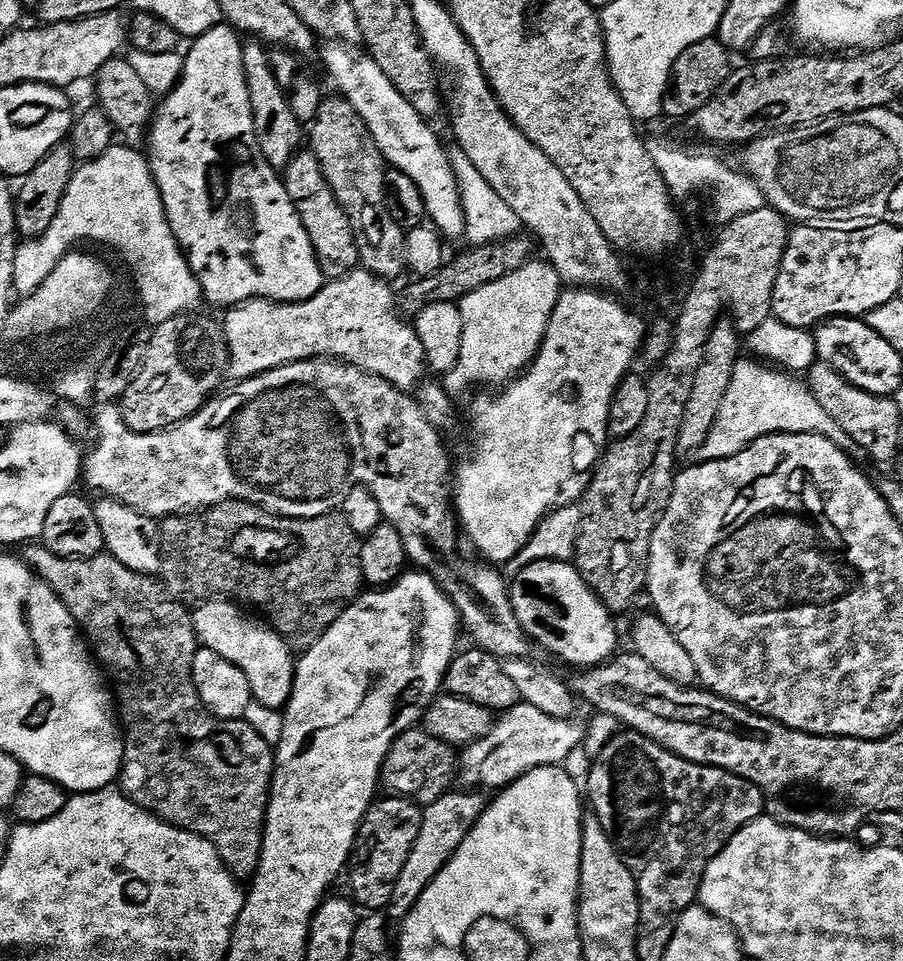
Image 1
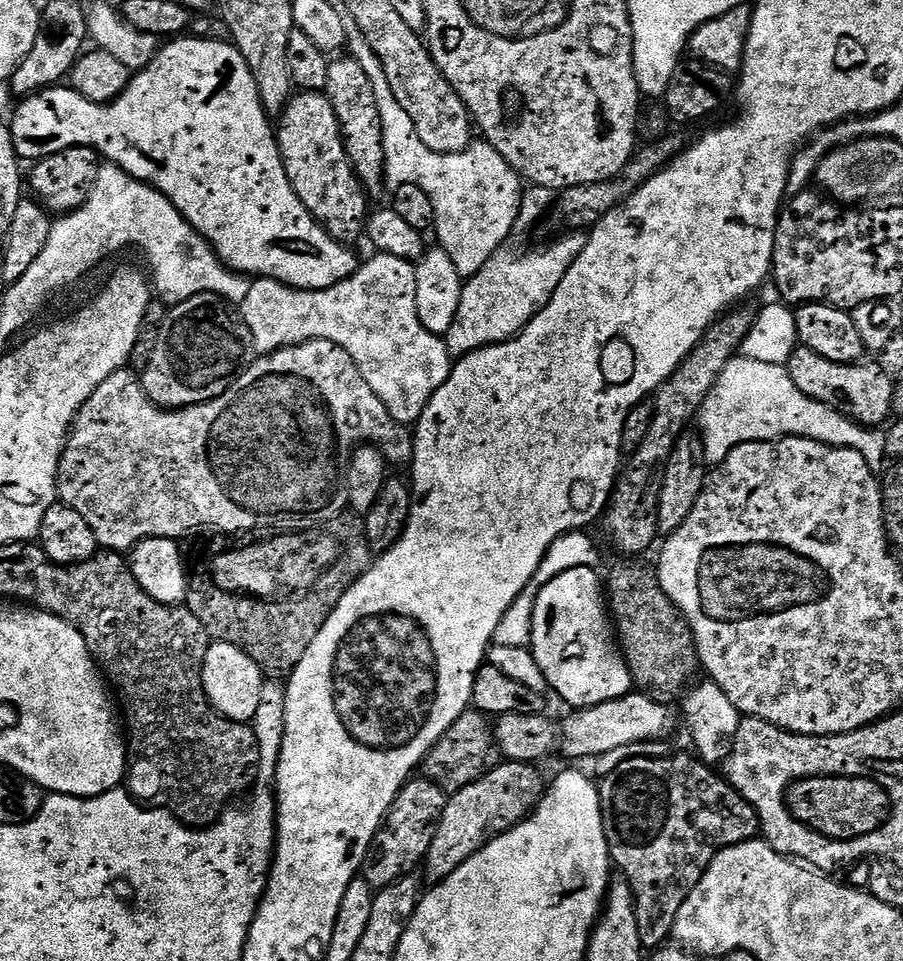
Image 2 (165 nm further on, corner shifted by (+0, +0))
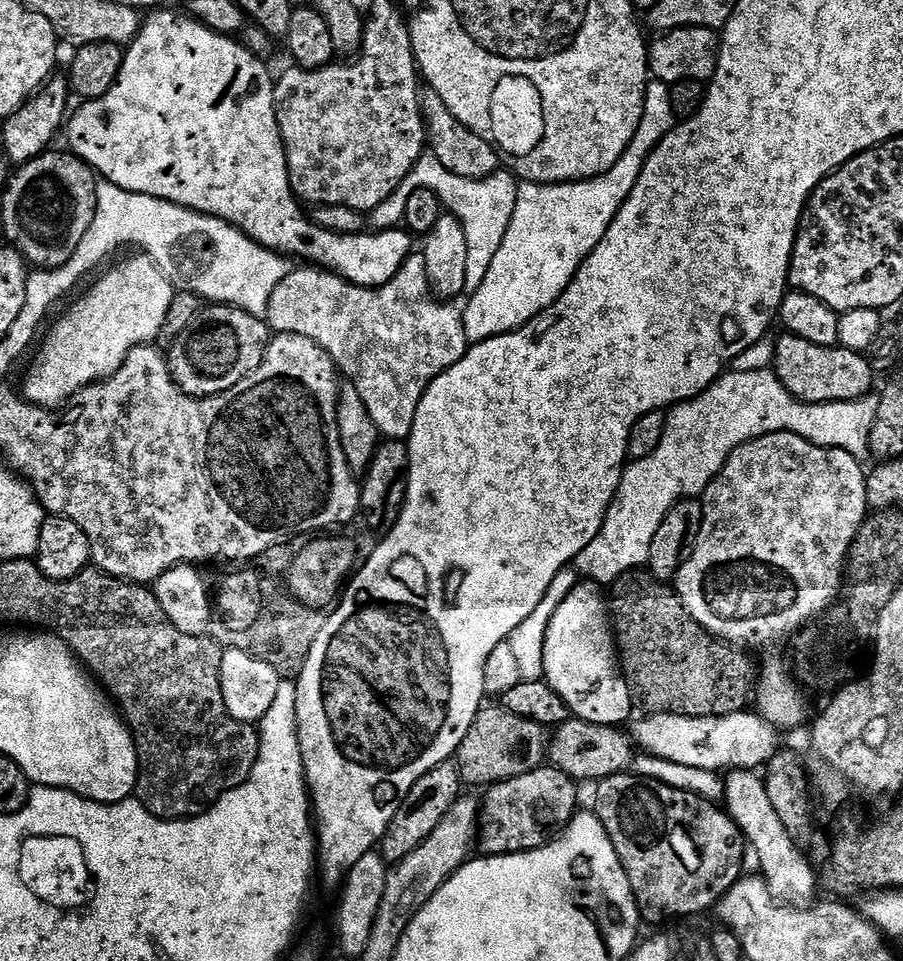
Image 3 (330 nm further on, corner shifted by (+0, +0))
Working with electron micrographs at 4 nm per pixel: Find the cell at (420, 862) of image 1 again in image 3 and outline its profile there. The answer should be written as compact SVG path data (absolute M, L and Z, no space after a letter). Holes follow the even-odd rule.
M551 766L491 785L482 796L478 821L478 848L484 856L529 852L556 839L578 811L577 781Z

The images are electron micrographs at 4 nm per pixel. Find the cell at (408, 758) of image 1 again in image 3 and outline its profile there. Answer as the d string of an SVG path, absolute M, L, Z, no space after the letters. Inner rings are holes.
M502 706L488 707L481 707L456 751L454 763L461 781L465 785L491 786L545 767L550 739L545 725L530 722L530 718L518 718L518 714L510 714Z

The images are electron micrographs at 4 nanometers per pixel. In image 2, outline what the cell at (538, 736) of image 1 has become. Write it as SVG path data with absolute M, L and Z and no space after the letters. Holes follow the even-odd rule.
M629 694L617 700L607 700L593 708L581 708L573 711L572 717L562 724L562 752L572 760L584 760L587 756L597 758L610 754L611 751L622 750L636 743L646 743L648 741L659 741L667 737L667 732L672 728L672 716L663 708L659 699L648 694Z

